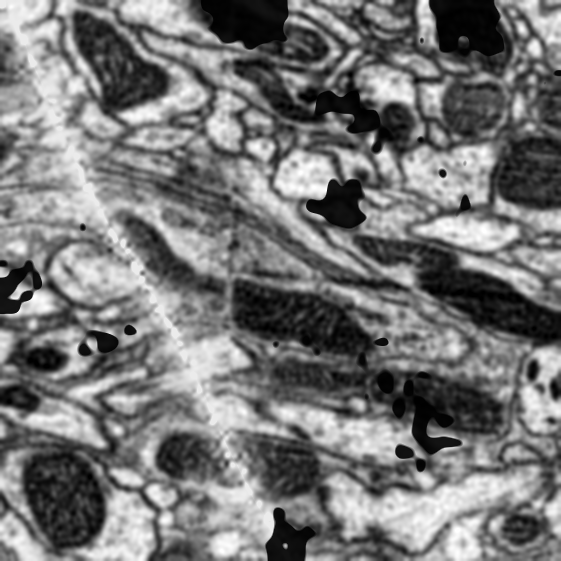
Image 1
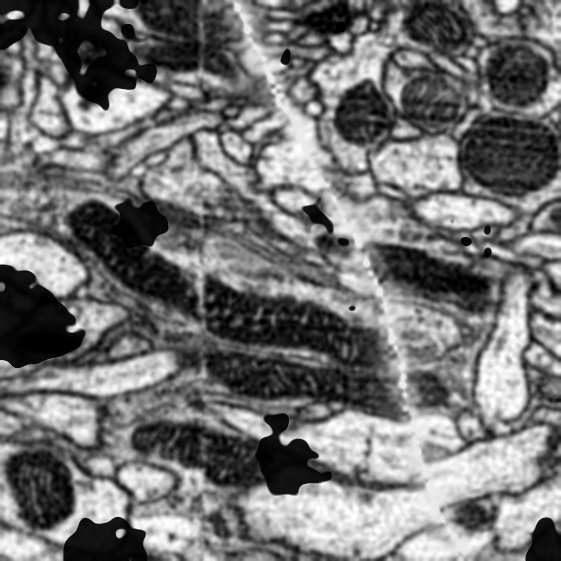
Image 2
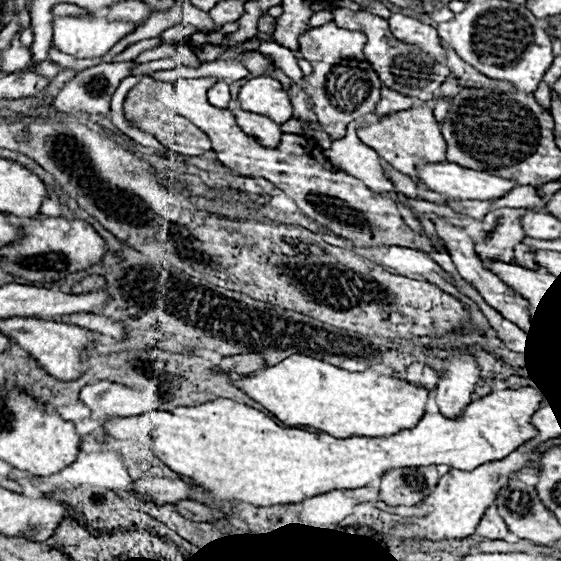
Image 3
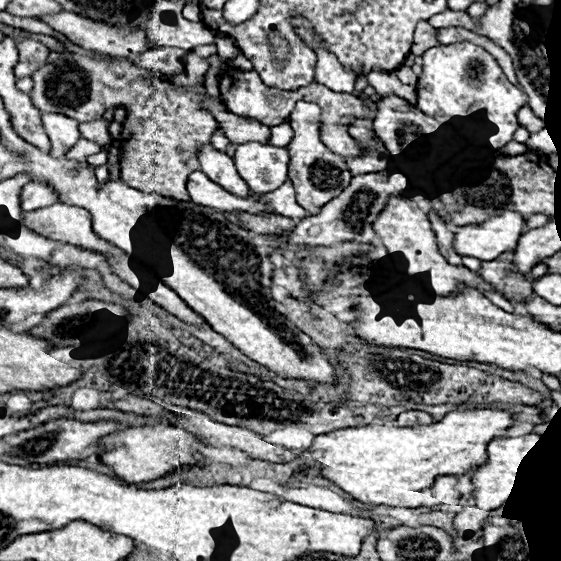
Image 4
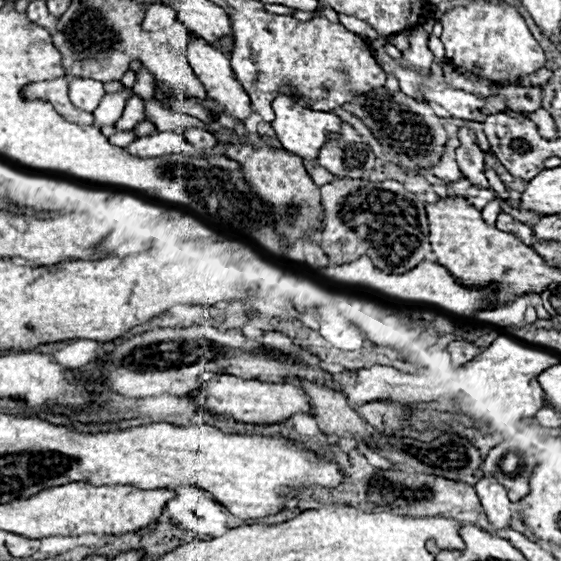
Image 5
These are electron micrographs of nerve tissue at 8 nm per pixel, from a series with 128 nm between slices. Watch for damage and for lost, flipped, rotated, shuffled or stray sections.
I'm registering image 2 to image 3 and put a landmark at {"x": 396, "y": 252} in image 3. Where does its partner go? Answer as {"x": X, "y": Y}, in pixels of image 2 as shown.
{"x": 426, "y": 288}

